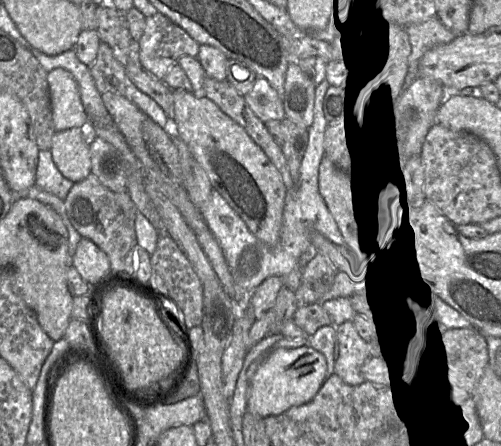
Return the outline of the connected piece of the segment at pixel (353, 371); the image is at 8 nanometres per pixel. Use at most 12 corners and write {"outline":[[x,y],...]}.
{"outline":[[353,321],[336,331],[334,373],[348,385],[366,380],[361,369],[371,344]]}

